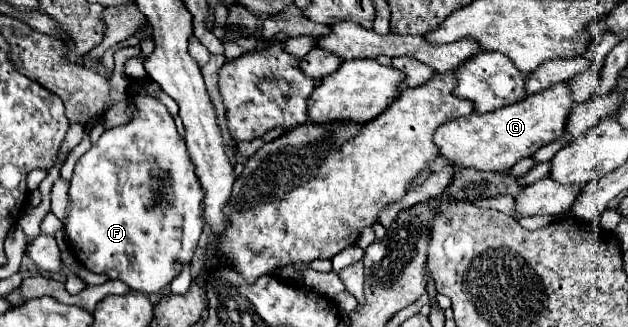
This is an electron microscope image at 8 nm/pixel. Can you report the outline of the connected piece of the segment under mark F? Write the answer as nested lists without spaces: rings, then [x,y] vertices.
[[[151,78],[131,80],[127,94],[135,104],[133,118],[123,126],[105,130],[101,138],[79,158],[69,188],[73,206],[65,226],[69,248],[87,270],[107,274],[109,278],[121,280],[129,288],[147,294],[165,288],[181,272],[183,264],[193,258],[203,230],[201,196],[205,196],[171,114],[165,104],[151,96],[155,90],[159,90],[159,86]]]

